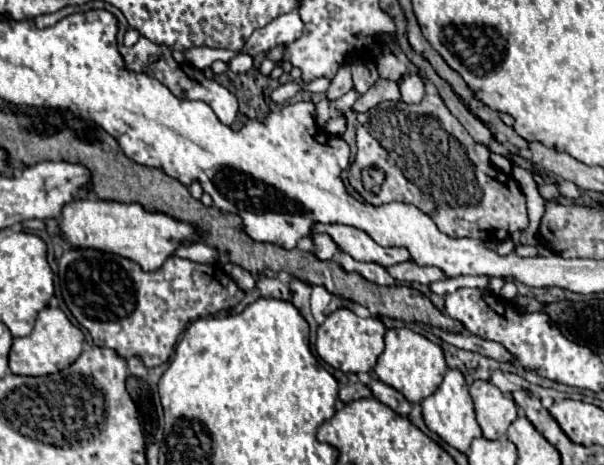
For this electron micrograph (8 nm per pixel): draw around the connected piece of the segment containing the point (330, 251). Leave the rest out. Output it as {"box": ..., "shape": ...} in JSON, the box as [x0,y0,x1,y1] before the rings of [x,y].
{"box":[311,234,337,260],"shape":[[[313,234],[311,236],[311,252],[321,258],[321,260],[330,260],[337,254],[337,244],[331,240],[329,234]]]}

